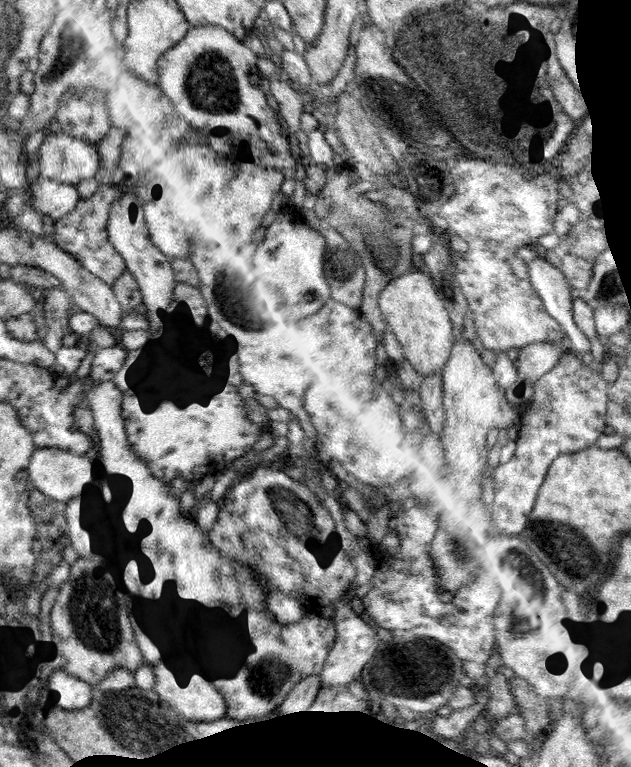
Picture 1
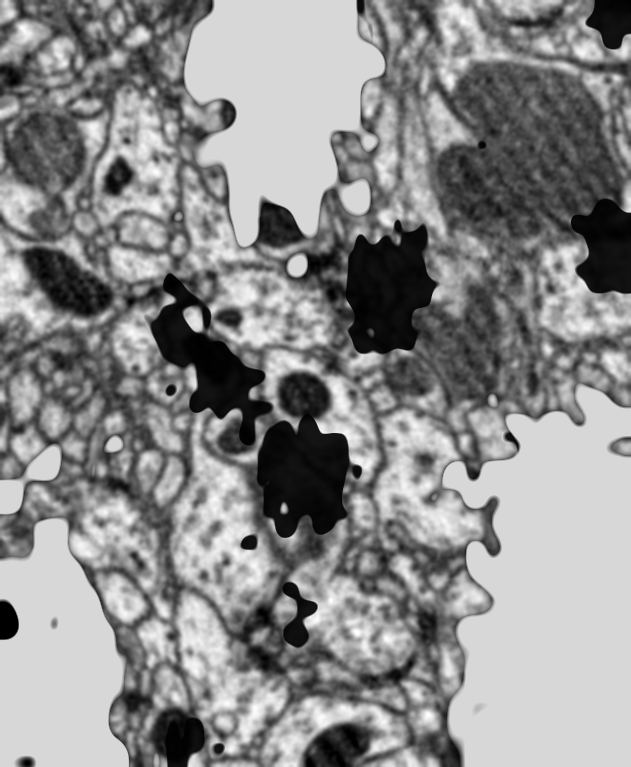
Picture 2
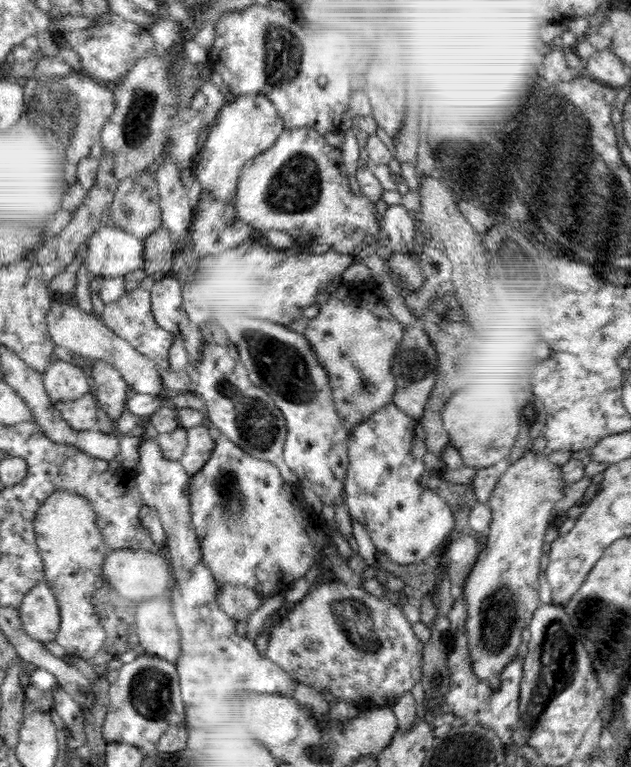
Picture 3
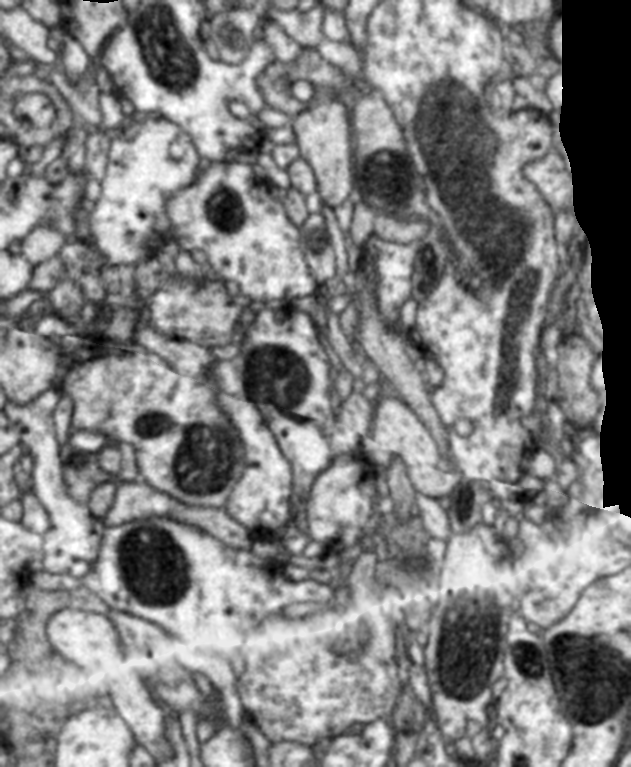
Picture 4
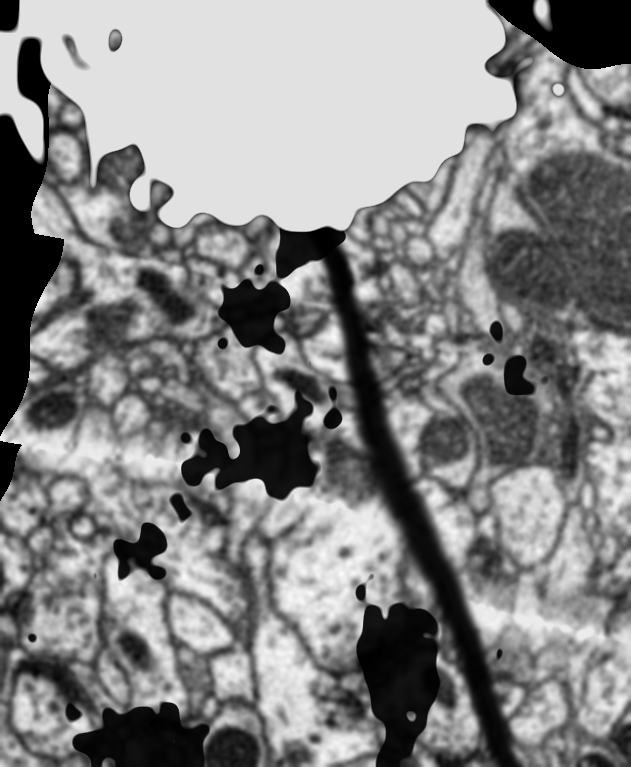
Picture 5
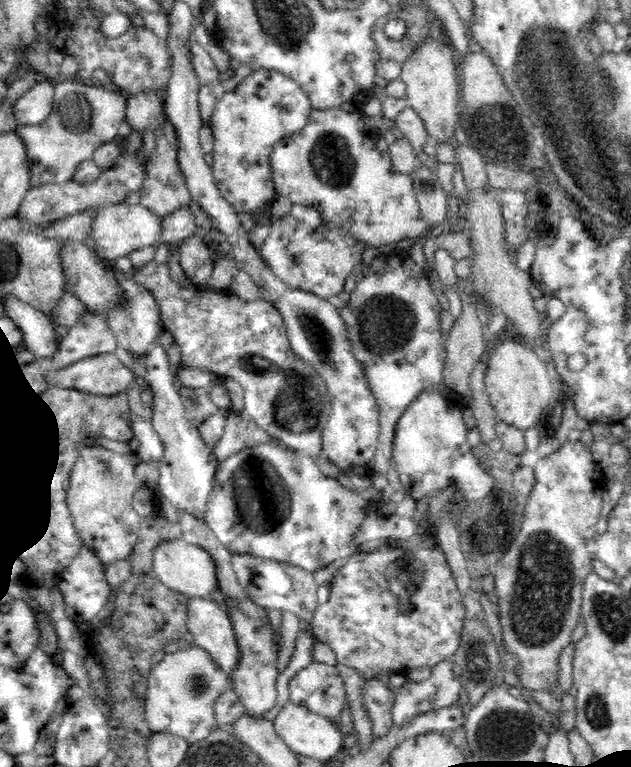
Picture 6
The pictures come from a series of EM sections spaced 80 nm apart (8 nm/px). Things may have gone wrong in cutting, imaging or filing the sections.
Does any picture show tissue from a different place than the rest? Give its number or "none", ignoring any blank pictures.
none

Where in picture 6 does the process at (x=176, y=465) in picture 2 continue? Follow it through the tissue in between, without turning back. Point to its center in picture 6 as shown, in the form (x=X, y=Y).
(x=241, y=433)

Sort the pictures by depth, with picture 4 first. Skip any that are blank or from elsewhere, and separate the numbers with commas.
4, 6, 3, 1, 5, 2

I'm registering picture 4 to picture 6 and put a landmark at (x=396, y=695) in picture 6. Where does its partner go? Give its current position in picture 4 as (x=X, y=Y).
(x=324, y=756)

